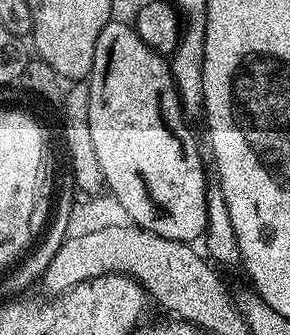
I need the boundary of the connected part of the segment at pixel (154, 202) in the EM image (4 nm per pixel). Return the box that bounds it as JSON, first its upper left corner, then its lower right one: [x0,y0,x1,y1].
[87,20,208,244]

